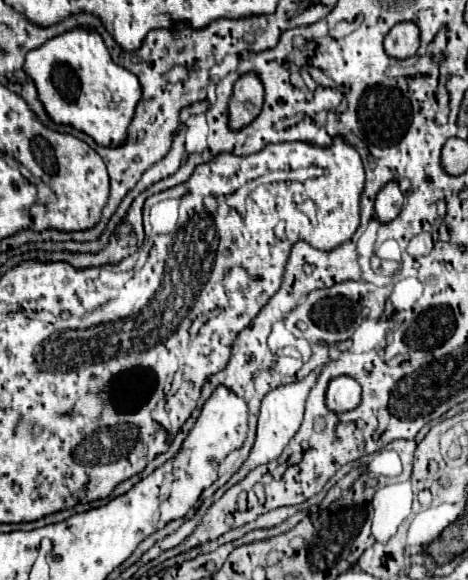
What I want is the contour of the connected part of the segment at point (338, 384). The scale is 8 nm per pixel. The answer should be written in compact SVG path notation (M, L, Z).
M338 376L328 384L326 406L332 412L348 412L360 402L360 384L350 376Z

